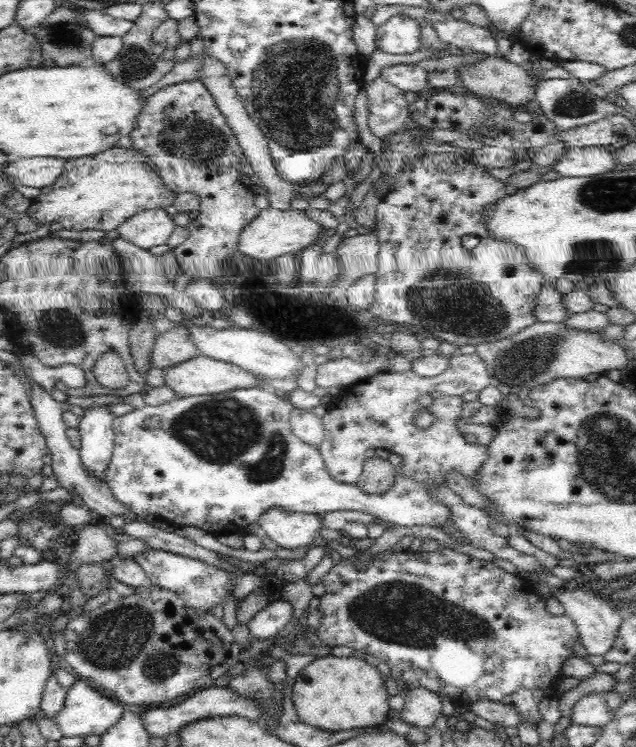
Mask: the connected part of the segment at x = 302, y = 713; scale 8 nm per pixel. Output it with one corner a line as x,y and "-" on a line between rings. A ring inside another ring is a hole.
320,656
299,672
292,684
292,701
300,721
320,730
376,728
389,720
389,697
379,667
365,659

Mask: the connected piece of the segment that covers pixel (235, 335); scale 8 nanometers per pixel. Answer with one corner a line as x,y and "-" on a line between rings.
193,321
185,325
192,343
200,349
200,354
210,358
235,364
257,376
265,376
270,380
284,380
301,375
302,360
294,353
289,344
276,339
269,333
231,325
216,330
204,324
204,321

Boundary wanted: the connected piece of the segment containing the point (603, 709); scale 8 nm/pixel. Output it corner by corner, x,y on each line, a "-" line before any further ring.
604,692
592,693
576,702
570,716
571,722
576,725
604,728
612,720
614,712
608,708
603,694

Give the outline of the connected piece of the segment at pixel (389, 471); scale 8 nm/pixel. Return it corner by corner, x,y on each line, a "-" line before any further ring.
368,458
356,487
366,495
384,495
391,488
396,473
389,460

